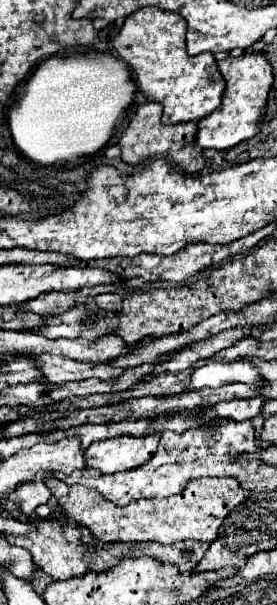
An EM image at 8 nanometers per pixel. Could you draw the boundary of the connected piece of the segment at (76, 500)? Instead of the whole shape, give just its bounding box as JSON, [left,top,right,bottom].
[45,476,249,544]

